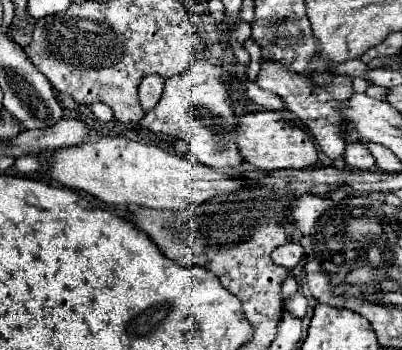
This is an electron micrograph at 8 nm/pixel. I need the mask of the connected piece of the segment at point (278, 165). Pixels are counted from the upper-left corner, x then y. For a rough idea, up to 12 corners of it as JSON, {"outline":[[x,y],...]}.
{"outline":[[288,111],[242,115],[236,139],[258,171],[312,169],[318,151]]}

